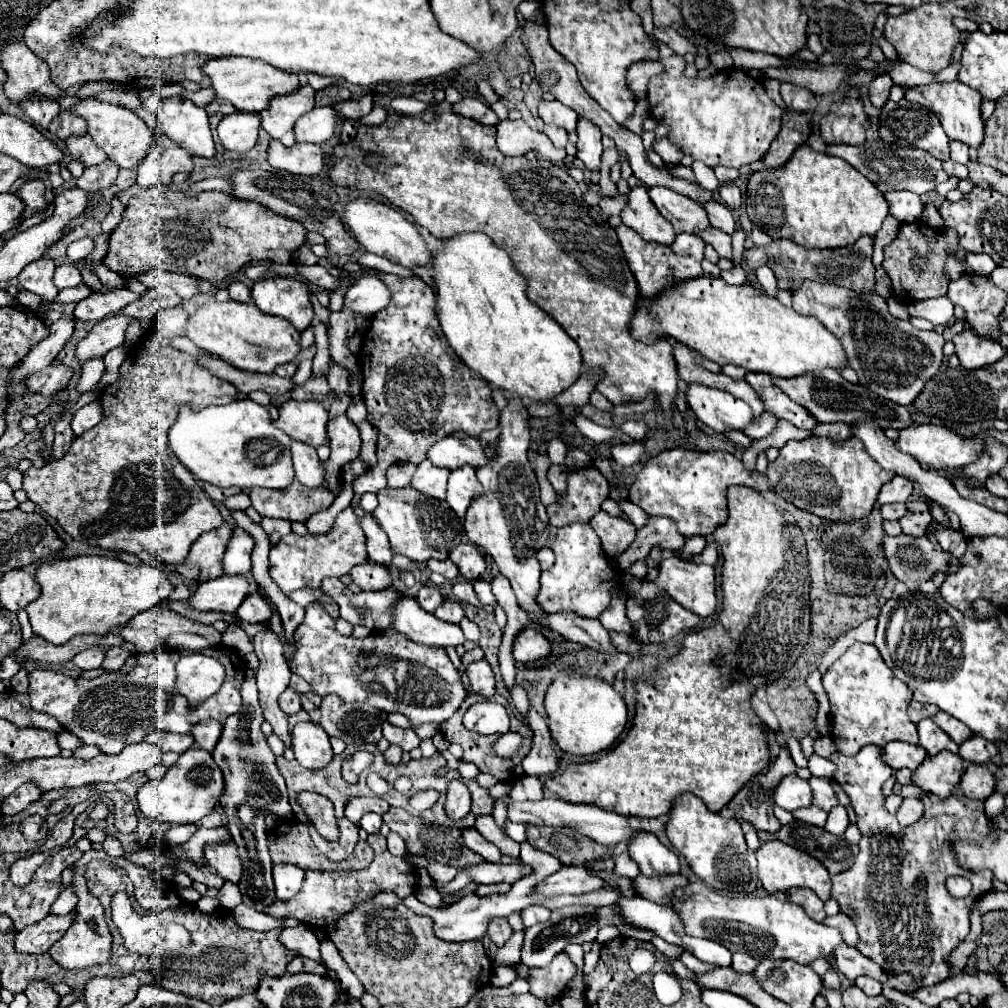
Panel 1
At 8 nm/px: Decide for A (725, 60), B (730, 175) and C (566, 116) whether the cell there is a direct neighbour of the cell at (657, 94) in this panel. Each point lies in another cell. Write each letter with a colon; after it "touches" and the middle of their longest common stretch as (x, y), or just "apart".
A: touches (726, 68)
B: touches (726, 166)
C: apart

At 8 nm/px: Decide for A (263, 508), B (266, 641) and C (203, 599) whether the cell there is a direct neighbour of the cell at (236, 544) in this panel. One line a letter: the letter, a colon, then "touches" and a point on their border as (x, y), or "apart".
A: apart
B: apart
C: touches (232, 574)

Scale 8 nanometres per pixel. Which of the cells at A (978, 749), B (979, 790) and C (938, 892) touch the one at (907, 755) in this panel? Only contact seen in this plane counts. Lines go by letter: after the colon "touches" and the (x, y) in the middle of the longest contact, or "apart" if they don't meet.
A: apart
B: apart
C: touches (885, 761)

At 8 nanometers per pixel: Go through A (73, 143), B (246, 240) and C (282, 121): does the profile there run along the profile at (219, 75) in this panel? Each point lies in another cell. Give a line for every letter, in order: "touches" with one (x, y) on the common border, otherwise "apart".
A: apart
B: apart
C: touches (277, 95)

